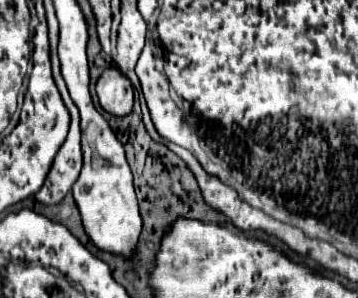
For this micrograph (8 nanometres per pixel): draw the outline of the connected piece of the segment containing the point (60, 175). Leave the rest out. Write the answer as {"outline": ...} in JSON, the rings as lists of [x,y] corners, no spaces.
{"outline":[[[72,112],[70,132],[66,138],[66,144],[62,144],[60,152],[56,154],[56,160],[52,164],[52,170],[44,182],[44,186],[34,194],[34,198],[46,206],[54,206],[62,202],[62,198],[70,192],[72,184],[76,182],[80,168],[82,168],[82,148],[80,148],[80,116],[78,112]]]}

